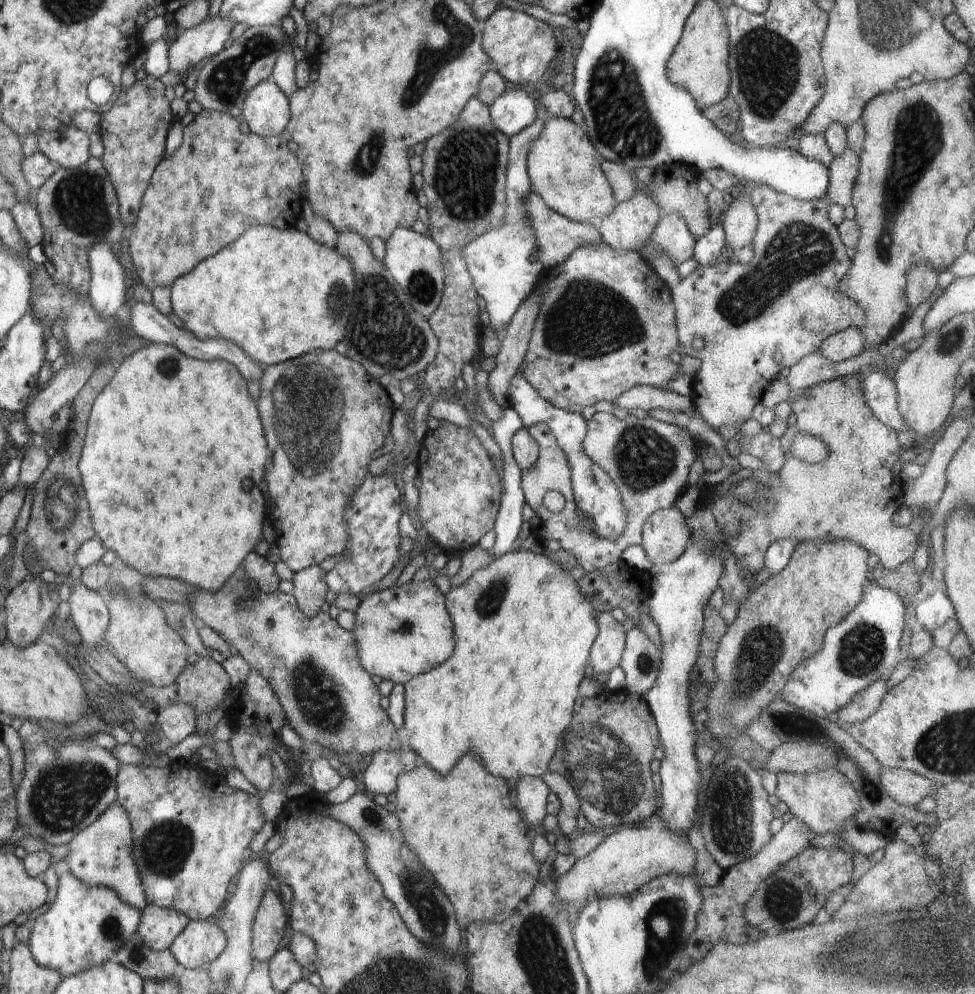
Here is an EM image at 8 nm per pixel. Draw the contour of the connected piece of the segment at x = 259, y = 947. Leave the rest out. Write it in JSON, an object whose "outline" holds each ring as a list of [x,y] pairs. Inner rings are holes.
{"outline":[[[274,886],[266,889],[252,926],[254,959],[270,960],[278,952],[280,940],[289,924],[280,893]]]}

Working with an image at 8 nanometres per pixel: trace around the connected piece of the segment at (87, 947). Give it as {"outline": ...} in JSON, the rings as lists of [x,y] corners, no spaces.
{"outline":[[[61,867],[57,896],[48,911],[36,919],[28,944],[32,956],[44,968],[55,968],[61,977],[68,978],[88,968],[112,962],[116,952],[141,922],[142,913],[138,908],[120,900],[112,888],[84,884],[79,877]]]}

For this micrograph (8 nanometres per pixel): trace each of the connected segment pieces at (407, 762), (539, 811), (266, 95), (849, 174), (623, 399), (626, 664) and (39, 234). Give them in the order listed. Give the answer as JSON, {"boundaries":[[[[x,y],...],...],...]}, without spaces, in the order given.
{"boundaries":[[[[406,744],[398,752],[376,752],[366,770],[362,769],[364,786],[377,795],[396,792],[398,776],[402,772],[412,772],[416,758],[417,754],[406,748]]],[[[521,776],[517,781],[513,797],[534,833],[541,830],[542,820],[548,816],[548,794],[550,790],[541,777]]],[[[271,78],[252,88],[242,108],[249,129],[264,138],[282,134],[290,113],[289,100]]],[[[847,148],[838,154],[828,170],[828,190],[826,196],[832,204],[852,206],[852,191],[856,184],[859,154]]],[[[648,385],[633,386],[618,396],[612,404],[618,408],[626,408],[635,414],[639,413],[642,408],[649,411],[654,408],[665,408],[691,414],[693,406],[689,396],[680,396],[670,390],[660,390],[660,388]]],[[[640,630],[626,631],[626,642],[620,667],[625,674],[625,690],[629,694],[645,694],[654,686],[661,666],[658,646]]],[[[33,195],[30,202],[18,202],[12,208],[11,215],[14,217],[16,228],[20,232],[20,236],[24,238],[24,246],[26,250],[30,250],[32,246],[42,244],[44,232],[41,225],[41,220],[36,210]]]]}

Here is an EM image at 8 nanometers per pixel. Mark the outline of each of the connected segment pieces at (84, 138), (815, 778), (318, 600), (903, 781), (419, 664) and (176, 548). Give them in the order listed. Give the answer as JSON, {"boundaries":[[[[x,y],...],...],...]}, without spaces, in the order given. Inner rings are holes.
{"boundaries":[[[[67,126],[64,130],[45,130],[38,138],[40,152],[62,168],[76,168],[90,160],[89,135],[77,127]]],[[[836,767],[814,774],[780,772],[776,778],[775,795],[788,806],[794,818],[802,820],[813,833],[832,834],[839,828],[856,826],[851,824],[855,822],[856,812],[862,810],[860,800],[852,783]]],[[[310,566],[293,576],[292,588],[298,608],[307,616],[316,616],[326,599],[330,599],[326,586],[326,573],[319,566]]],[[[882,767],[883,784],[896,795],[902,806],[917,806],[924,798],[933,797],[941,787],[904,768]]],[[[411,580],[402,585],[394,584],[385,590],[376,591],[373,594],[366,596],[366,598],[361,601],[355,611],[355,617],[355,626],[352,630],[352,634],[354,635],[354,640],[356,640],[356,652],[358,652],[357,660],[360,660],[362,668],[364,668],[364,670],[366,670],[371,677],[379,676],[382,680],[389,680],[392,684],[405,685],[415,676],[425,672],[430,672],[430,670],[436,668],[436,666],[444,664],[444,662],[452,656],[452,652],[454,652],[454,648],[456,648],[456,636],[454,636],[454,630],[452,630],[452,628],[454,628],[454,624],[452,624],[452,618],[450,618],[450,614],[446,607],[445,596],[440,593],[436,583],[434,583],[434,580]]],[[[147,343],[149,345],[146,348],[142,348],[134,354],[130,353],[117,363],[112,380],[104,386],[104,390],[92,402],[84,448],[82,448],[80,462],[78,462],[92,524],[95,524],[97,537],[105,548],[113,553],[117,560],[134,568],[140,574],[154,578],[172,576],[173,579],[183,580],[200,590],[216,594],[224,586],[226,580],[236,572],[236,568],[243,564],[246,554],[254,552],[263,538],[266,506],[264,506],[264,496],[262,496],[262,490],[258,488],[258,482],[264,474],[266,440],[264,440],[264,428],[260,422],[260,414],[256,408],[257,402],[250,398],[247,380],[233,364],[218,359],[213,361],[192,360],[176,350],[176,346],[172,346],[172,344]],[[148,532],[154,534],[154,542],[148,540],[150,546],[146,544]]]]}

